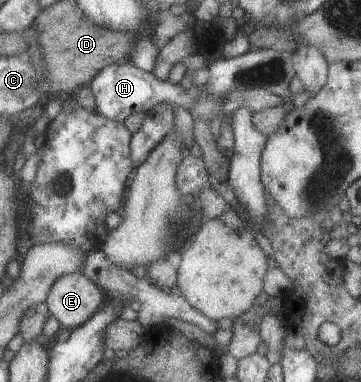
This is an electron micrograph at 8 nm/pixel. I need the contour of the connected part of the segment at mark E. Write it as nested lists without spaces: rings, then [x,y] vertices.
[[[80,271],[60,275],[47,292],[44,304],[61,328],[75,329],[98,310],[108,295]]]

